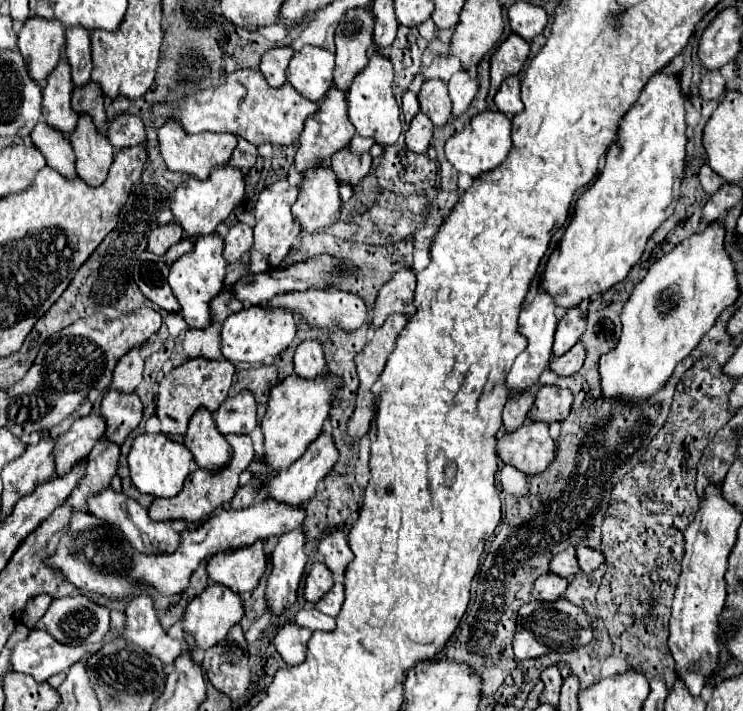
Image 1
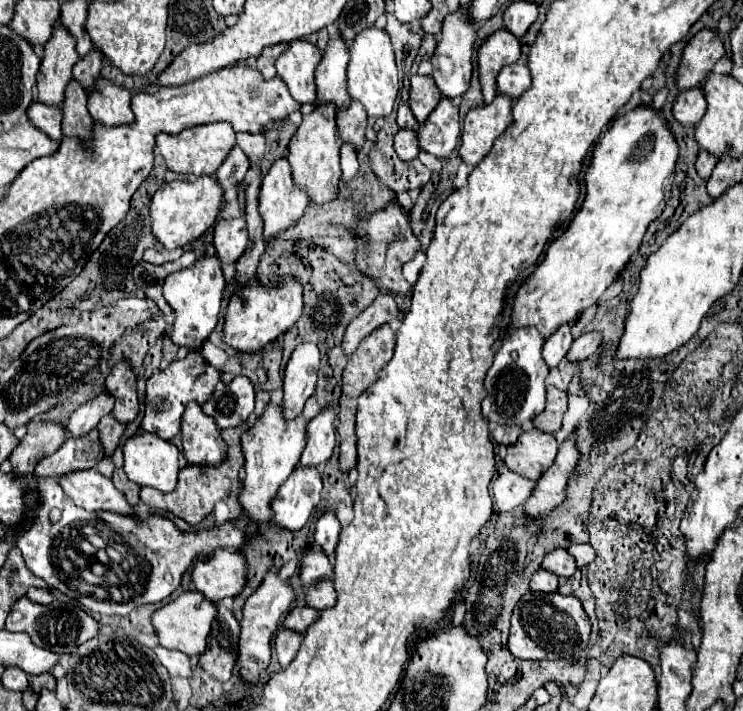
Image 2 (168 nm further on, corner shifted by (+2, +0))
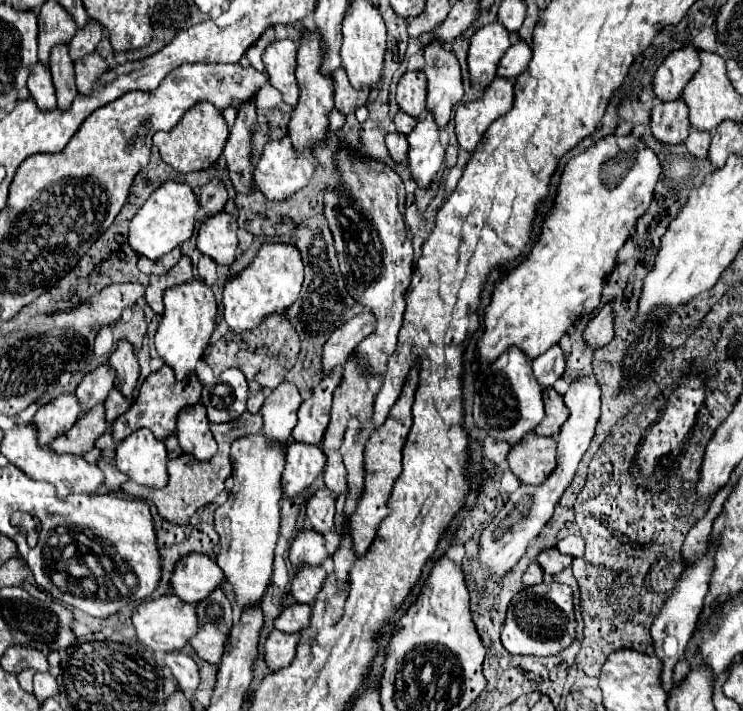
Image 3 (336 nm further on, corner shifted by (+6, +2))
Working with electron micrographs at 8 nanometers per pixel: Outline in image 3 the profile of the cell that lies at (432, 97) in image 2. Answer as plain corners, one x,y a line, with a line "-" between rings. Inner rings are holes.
405,72
397,84
397,104
403,112
413,118
419,118
427,112
427,82
425,72

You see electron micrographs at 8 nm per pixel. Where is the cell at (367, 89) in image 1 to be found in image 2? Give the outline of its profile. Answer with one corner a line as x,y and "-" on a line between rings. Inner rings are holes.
377,26
365,28
359,32
351,44
351,60
347,66
347,82
349,82
349,96
359,100
369,116
381,118
389,116
399,92
399,74
393,58
393,48
389,34

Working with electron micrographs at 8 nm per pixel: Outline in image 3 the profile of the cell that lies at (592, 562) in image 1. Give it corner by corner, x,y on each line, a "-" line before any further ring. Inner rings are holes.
567,536
567,538
563,538
563,540
557,544
557,548
559,548
561,552
577,558
577,556
581,556
581,554
585,552
585,542
583,542
581,536

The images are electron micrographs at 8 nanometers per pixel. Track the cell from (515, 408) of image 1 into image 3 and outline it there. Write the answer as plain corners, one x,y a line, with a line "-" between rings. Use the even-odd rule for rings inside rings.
485,436
485,440
483,440
485,456
487,456
491,462
495,462
495,464
499,464
499,462
503,462
503,460
505,460
505,456
507,456
509,448
511,448
511,444
509,444
509,442
497,440
497,438
493,438
493,436

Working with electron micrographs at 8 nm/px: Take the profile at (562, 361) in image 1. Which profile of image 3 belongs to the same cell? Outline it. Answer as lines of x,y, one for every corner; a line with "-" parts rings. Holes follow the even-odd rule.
603,306
595,318
589,320
587,328
583,330
583,338
587,342
587,346
591,346
593,350
603,348
605,344
609,344
613,340
613,312
611,306

